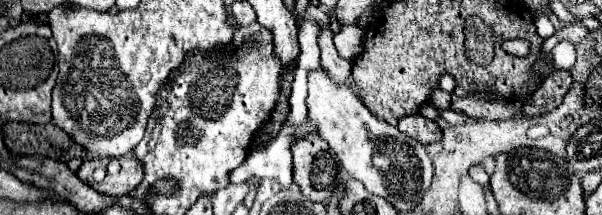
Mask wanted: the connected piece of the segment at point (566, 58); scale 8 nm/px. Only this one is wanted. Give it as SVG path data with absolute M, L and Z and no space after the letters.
M560 42L552 48L552 66L556 70L570 70L576 64L576 50L570 42Z

